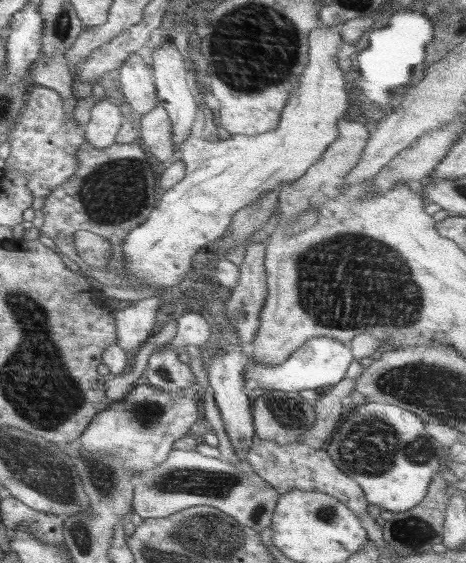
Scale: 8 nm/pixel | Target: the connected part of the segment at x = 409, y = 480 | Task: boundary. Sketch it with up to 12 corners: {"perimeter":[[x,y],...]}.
{"perimeter":[[367,400],[324,449],[369,504],[424,500],[446,456],[417,414]]}

